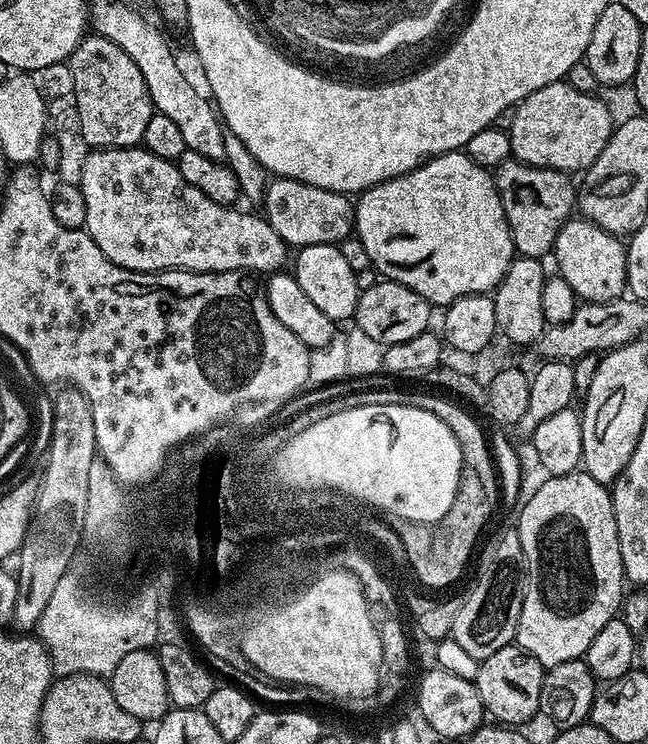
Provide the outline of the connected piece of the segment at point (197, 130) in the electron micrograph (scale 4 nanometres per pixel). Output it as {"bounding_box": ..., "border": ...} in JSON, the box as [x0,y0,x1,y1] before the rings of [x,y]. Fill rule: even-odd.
{"bounding_box":[94,4,226,160],"border":[[[100,4],[94,8],[94,32],[95,35],[105,36],[110,42],[114,42],[114,46],[130,54],[130,62],[138,66],[138,71],[146,82],[153,109],[166,115],[170,124],[178,128],[187,151],[197,152],[211,160],[225,159],[226,132],[217,109],[207,99],[204,101],[200,97],[198,89],[192,88],[191,82],[184,77],[183,70],[176,65],[176,56],[168,49],[163,34],[154,25],[148,24],[146,17],[139,16],[128,4]]]}

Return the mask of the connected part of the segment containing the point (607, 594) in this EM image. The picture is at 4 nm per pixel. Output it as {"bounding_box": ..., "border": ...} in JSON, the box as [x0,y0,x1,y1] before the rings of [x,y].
{"bounding_box":[515,470,626,669],"border":[[[583,470],[567,472],[565,476],[549,476],[545,485],[519,509],[518,513],[520,513],[518,531],[520,533],[520,545],[522,546],[522,568],[525,568],[525,572],[524,570],[522,572],[524,600],[520,604],[515,643],[533,656],[536,661],[543,664],[545,669],[550,669],[560,663],[581,659],[587,653],[590,642],[594,642],[594,634],[598,634],[598,630],[602,630],[602,626],[606,626],[606,622],[617,619],[624,603],[626,581],[624,579],[624,567],[622,566],[622,554],[618,550],[618,530],[614,522],[612,493],[605,485],[600,484],[594,478],[590,478],[588,472]]]}

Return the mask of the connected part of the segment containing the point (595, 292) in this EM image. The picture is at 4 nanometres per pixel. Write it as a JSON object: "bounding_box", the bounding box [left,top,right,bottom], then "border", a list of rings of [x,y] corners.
{"bounding_box":[554,218,627,304],"border":[[[583,218],[565,220],[556,234],[554,257],[555,271],[566,282],[570,282],[570,290],[581,301],[597,304],[619,300],[625,295],[627,282],[627,254],[621,237],[602,230],[597,224],[591,224]]]}

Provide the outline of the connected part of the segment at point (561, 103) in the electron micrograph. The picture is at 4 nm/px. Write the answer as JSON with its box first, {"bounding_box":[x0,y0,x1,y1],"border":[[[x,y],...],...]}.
{"bounding_box":[507,82,614,174],"border":[[[557,82],[550,86],[542,86],[542,90],[534,90],[524,100],[521,100],[514,109],[514,122],[507,129],[508,137],[512,143],[512,156],[521,164],[527,164],[533,168],[552,168],[556,172],[565,174],[583,173],[602,154],[602,150],[612,137],[614,119],[612,112],[599,100],[599,95],[574,90],[566,82]]]}

